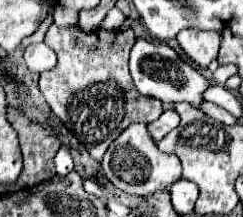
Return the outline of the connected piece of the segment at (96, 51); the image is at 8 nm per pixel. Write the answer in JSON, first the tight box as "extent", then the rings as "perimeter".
{"extent":[40,24,164,162],"perimeter":[[[56,24],[48,28],[46,38],[44,38],[44,42],[58,54],[58,64],[50,72],[40,74],[40,92],[46,98],[52,112],[86,146],[90,156],[98,162],[102,160],[106,148],[114,142],[114,136],[122,132],[122,128],[128,128],[134,122],[150,124],[164,110],[158,100],[142,96],[132,84],[132,78],[128,72],[128,54],[130,54],[130,48],[134,46],[134,40],[136,40],[134,30],[102,30],[100,28],[94,32],[84,32],[82,28],[60,28]]]}

